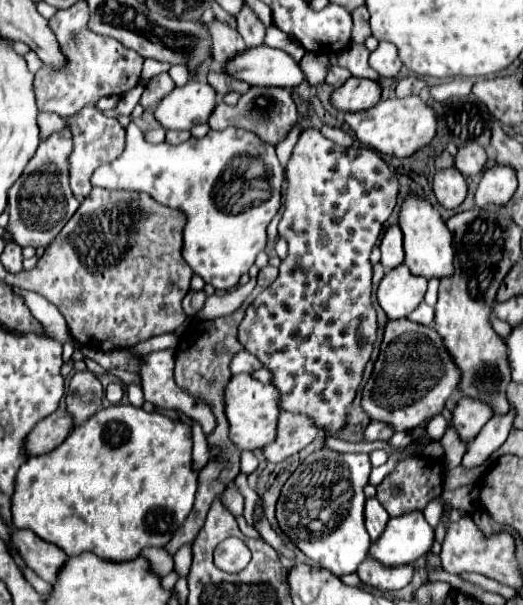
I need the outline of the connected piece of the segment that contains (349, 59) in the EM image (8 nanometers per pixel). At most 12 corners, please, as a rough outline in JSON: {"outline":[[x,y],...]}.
{"outline":[[353,42],[331,64],[345,66],[351,76],[379,80],[369,68],[369,50]]}

